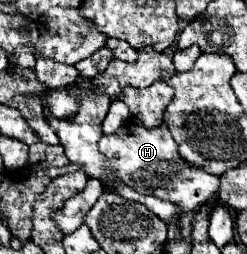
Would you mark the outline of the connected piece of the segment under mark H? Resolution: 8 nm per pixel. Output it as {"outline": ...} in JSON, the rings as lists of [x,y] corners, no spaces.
{"outline":[[[127,124],[117,132],[103,136],[103,140],[99,140],[99,150],[107,156],[115,178],[123,180],[123,184],[141,194],[169,200],[183,208],[183,212],[199,210],[219,192],[219,176],[211,176],[203,168],[187,164],[187,160],[179,156],[177,144],[165,124],[159,124],[151,130],[139,124]]]}

